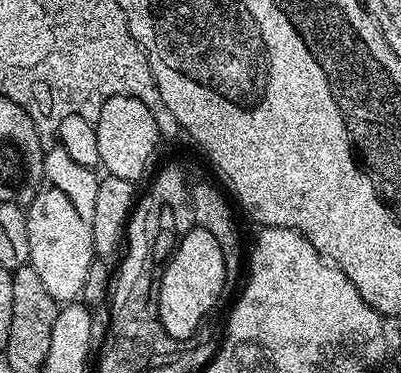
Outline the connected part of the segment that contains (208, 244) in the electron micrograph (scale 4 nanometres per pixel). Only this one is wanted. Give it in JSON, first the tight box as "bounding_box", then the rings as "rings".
{"bounding_box":[158,228,226,341],"rings":[[[189,228],[177,241],[160,275],[158,315],[167,333],[179,341],[195,338],[196,328],[203,323],[204,316],[222,301],[225,279],[226,264],[217,240],[206,230]]]}

